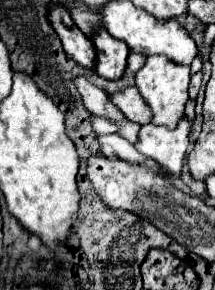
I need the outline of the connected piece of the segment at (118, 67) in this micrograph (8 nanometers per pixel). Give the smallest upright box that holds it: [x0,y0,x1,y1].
[92,30,130,80]

